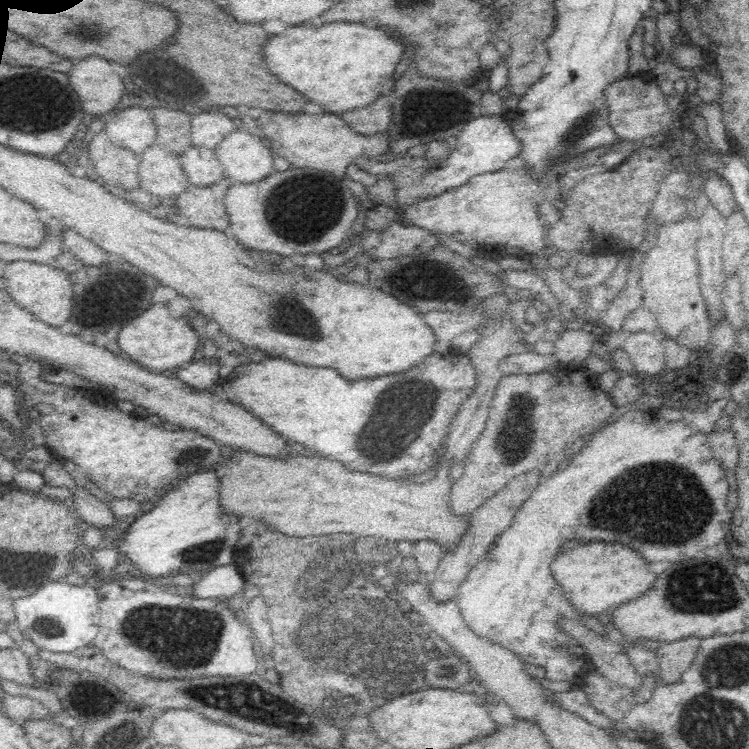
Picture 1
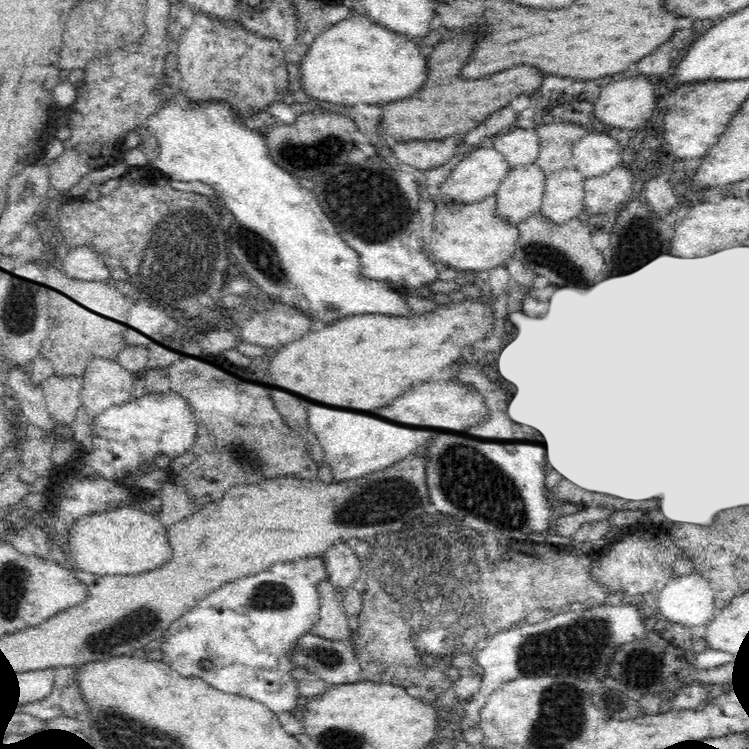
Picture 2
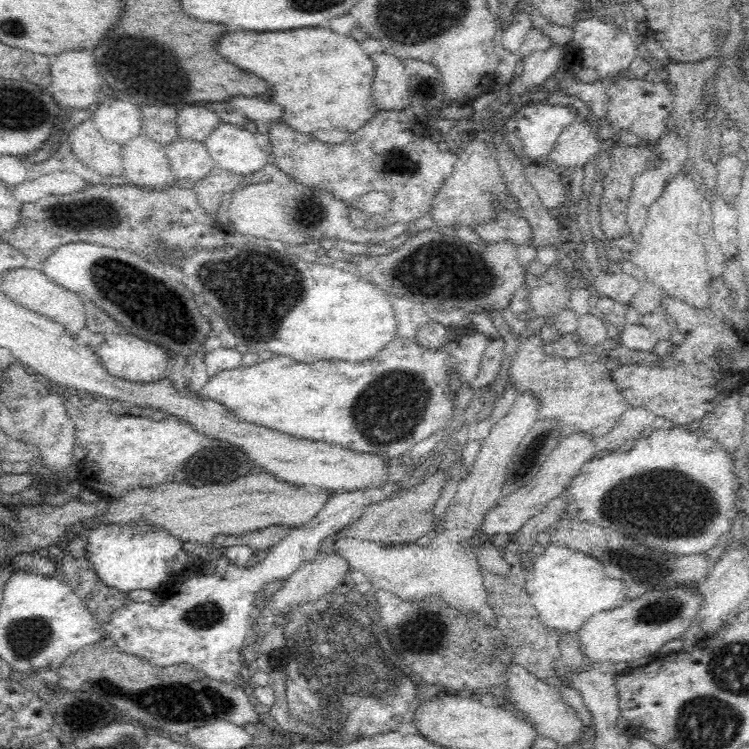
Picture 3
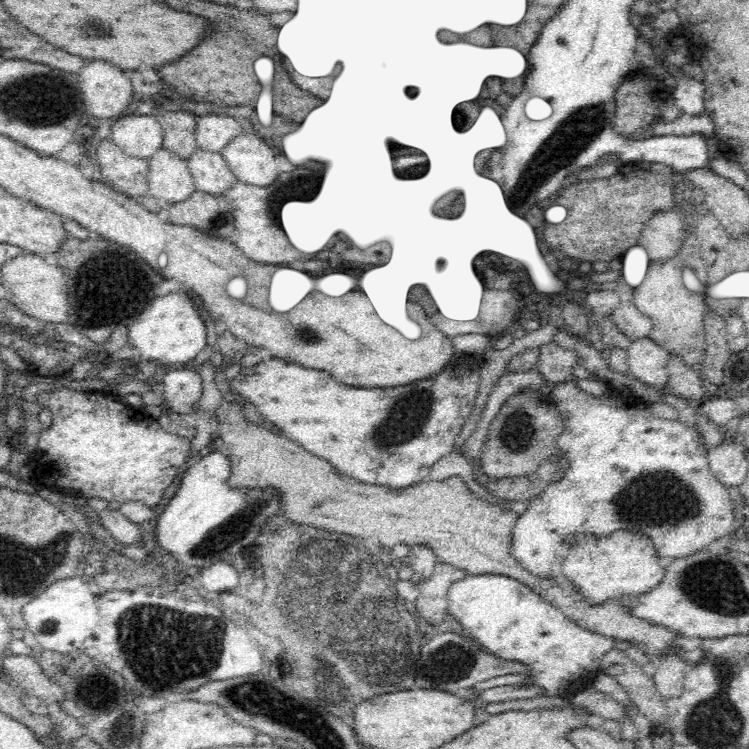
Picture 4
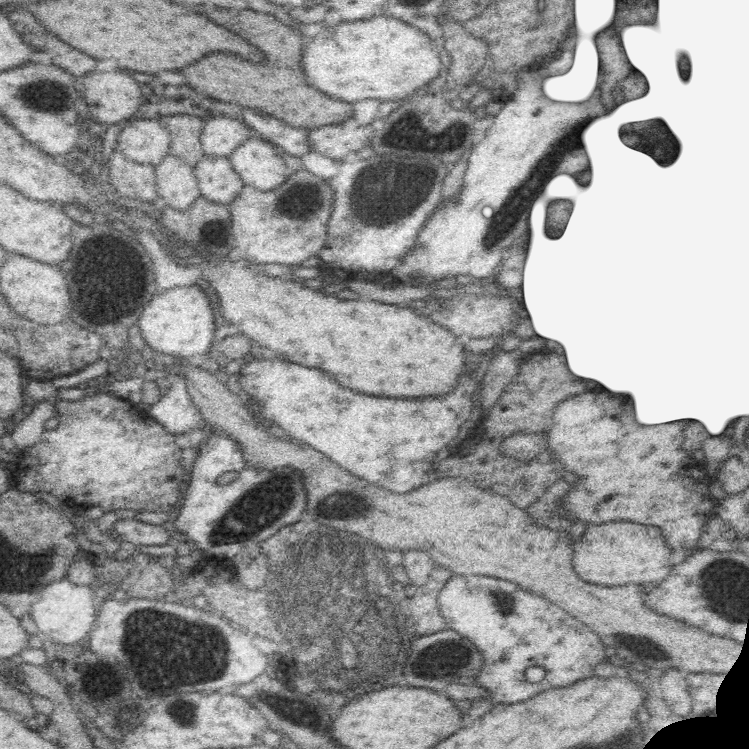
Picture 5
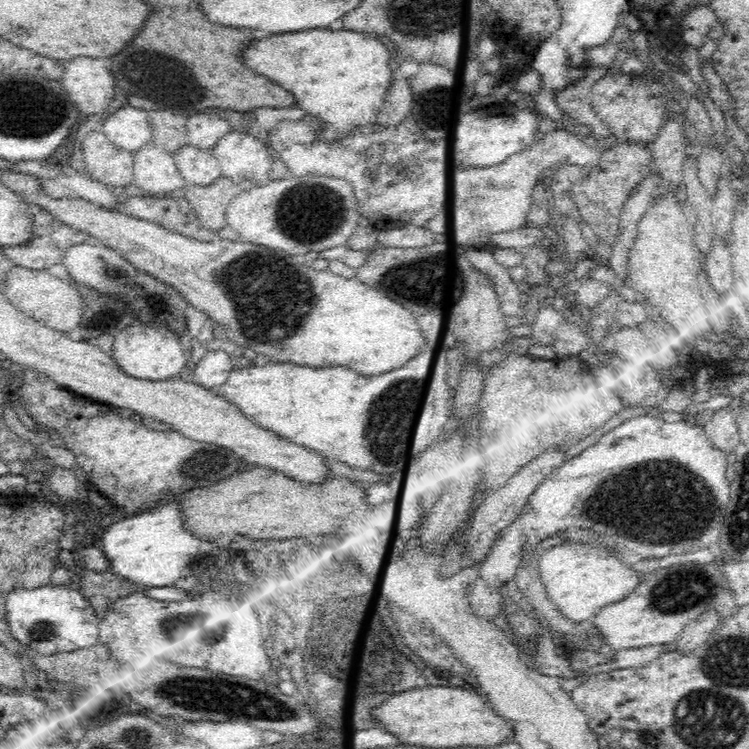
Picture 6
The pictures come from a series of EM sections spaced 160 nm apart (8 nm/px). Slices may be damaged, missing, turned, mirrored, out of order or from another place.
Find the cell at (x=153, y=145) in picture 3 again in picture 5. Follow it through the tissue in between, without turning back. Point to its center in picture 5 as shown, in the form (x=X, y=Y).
(x=176, y=181)

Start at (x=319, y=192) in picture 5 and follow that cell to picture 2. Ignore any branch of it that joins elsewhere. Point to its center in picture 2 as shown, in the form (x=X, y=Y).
(x=471, y=236)

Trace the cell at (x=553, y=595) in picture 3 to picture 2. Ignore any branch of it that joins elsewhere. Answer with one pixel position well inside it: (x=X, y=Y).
(x=124, y=542)

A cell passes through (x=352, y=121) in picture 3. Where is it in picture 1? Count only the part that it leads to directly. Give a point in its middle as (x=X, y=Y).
(x=340, y=65)

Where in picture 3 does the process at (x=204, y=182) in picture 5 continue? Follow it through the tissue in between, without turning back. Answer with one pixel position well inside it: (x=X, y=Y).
(x=189, y=160)

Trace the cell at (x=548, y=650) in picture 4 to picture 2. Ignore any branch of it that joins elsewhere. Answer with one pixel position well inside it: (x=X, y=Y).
(x=246, y=629)

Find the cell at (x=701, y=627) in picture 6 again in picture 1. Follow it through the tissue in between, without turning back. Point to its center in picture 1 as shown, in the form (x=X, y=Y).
(x=674, y=658)

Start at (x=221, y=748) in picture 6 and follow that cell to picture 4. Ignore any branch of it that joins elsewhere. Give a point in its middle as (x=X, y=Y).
(x=188, y=727)

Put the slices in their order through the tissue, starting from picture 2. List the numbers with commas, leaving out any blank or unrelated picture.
2, 5, 4, 1, 6, 3

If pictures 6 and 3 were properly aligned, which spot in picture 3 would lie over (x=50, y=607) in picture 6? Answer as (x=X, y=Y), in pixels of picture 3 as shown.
(x=50, y=604)

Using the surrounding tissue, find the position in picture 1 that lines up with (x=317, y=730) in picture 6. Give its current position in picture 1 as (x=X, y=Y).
(x=295, y=730)

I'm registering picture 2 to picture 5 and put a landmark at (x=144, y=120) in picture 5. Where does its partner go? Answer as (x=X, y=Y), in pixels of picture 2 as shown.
(x=603, y=124)

